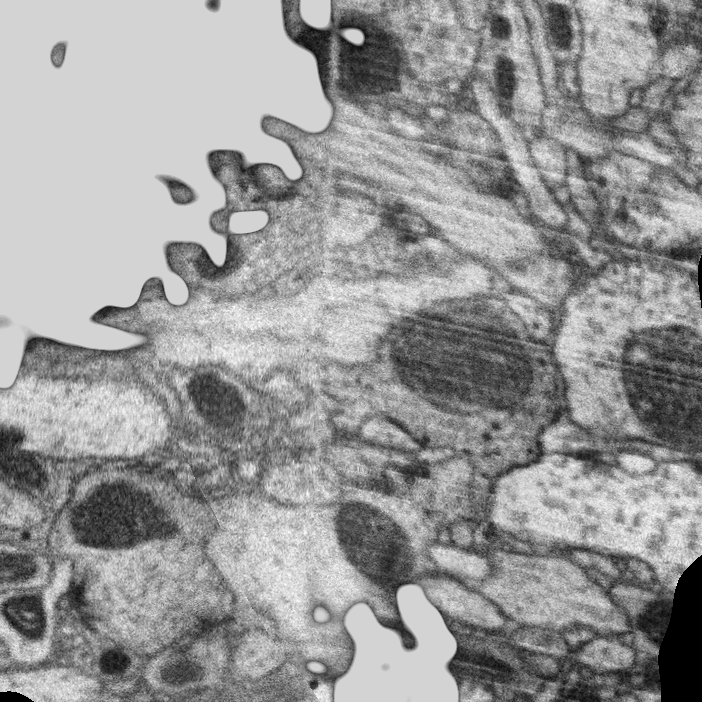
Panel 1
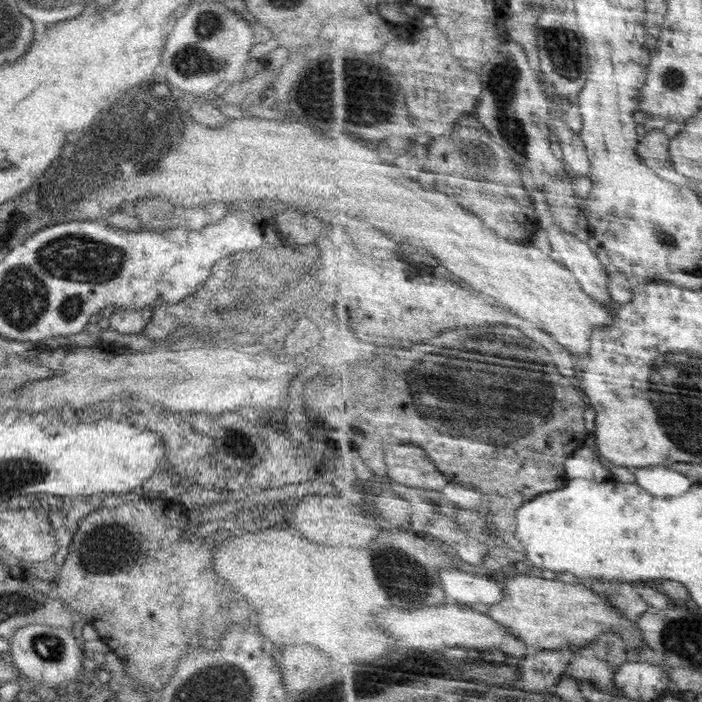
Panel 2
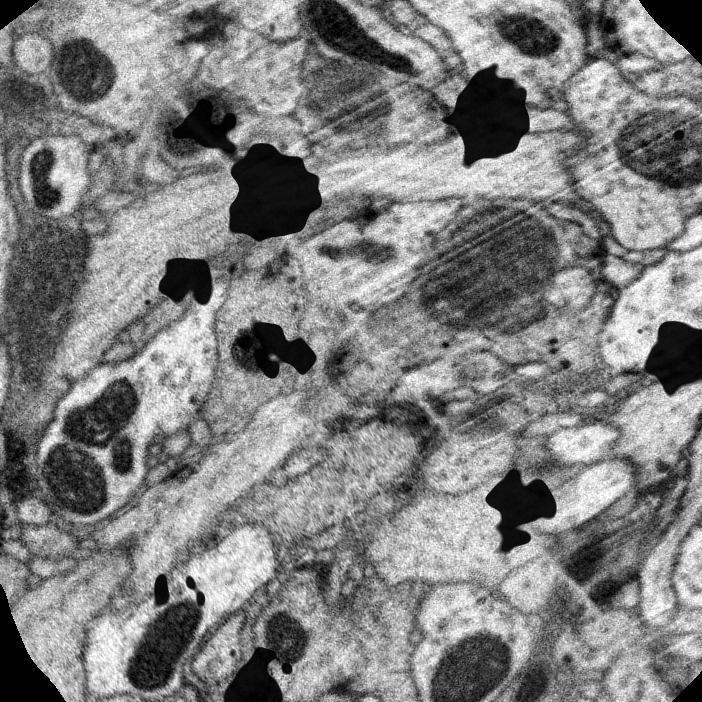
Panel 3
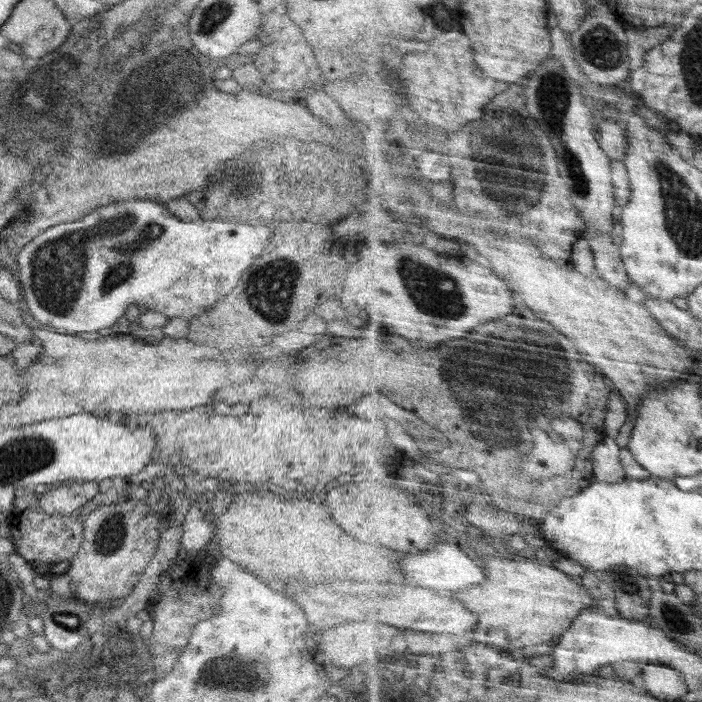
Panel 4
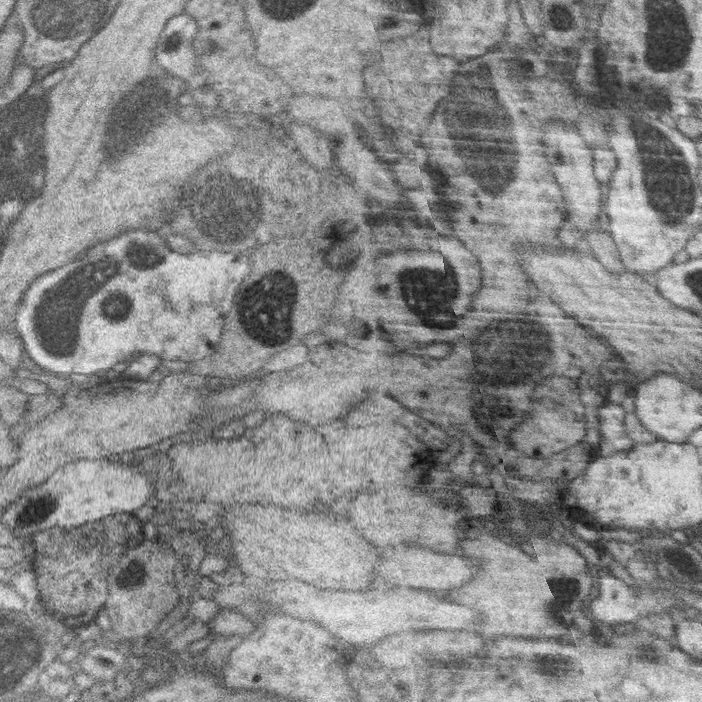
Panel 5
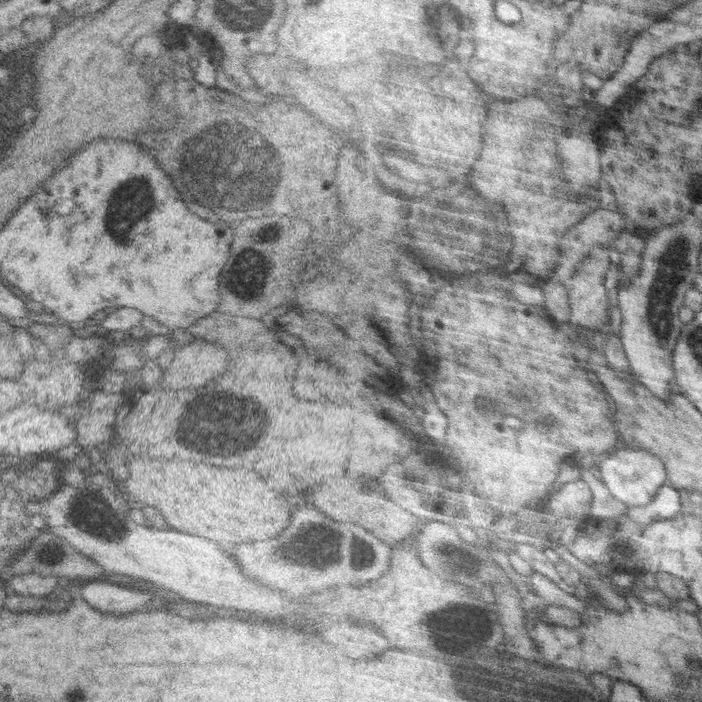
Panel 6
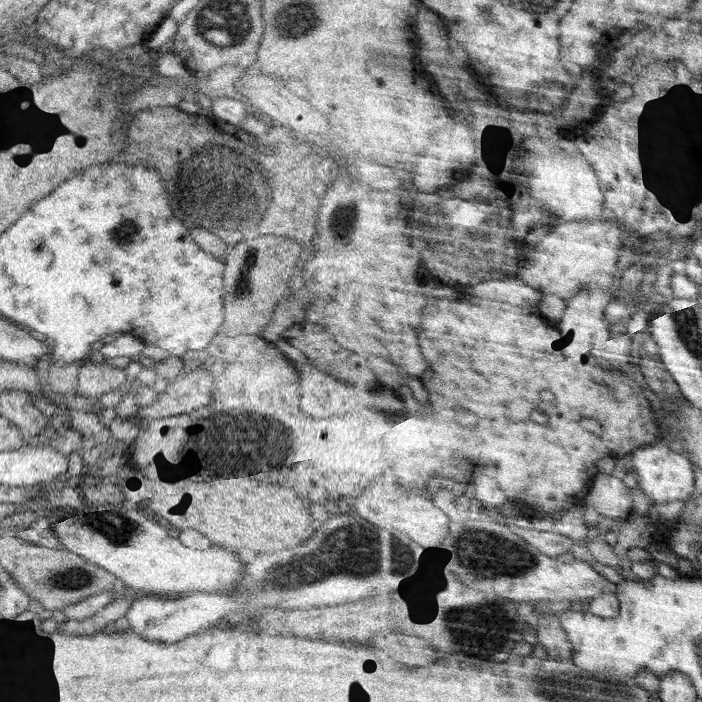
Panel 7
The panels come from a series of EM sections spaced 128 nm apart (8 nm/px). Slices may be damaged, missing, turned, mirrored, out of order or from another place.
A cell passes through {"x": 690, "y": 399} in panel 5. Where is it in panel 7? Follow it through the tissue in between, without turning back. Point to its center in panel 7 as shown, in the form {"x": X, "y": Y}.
{"x": 667, "y": 476}

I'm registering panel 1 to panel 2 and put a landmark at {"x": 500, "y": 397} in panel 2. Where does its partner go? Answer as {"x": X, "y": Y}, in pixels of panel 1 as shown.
{"x": 477, "y": 368}

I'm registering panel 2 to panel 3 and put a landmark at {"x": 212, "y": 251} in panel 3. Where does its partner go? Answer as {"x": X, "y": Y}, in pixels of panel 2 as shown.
{"x": 273, "y": 202}

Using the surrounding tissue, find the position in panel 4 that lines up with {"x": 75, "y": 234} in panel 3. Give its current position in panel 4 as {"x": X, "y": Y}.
{"x": 212, "y": 85}

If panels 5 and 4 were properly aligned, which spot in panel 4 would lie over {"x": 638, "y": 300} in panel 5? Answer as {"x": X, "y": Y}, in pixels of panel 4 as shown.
{"x": 644, "y": 342}

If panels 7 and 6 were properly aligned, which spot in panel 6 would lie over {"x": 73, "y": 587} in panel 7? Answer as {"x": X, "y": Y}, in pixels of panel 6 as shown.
{"x": 32, "y": 564}

